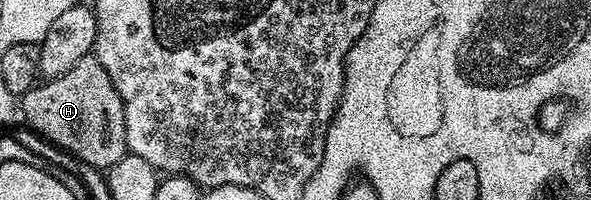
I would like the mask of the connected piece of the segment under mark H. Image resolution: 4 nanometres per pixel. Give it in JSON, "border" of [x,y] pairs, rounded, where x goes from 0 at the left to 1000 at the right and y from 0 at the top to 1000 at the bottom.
{"border":[[[161,275],[132,295],[132,315],[125,315],[125,335],[118,335],[118,355],[112,355],[112,375],[85,385],[73,415],[56,425],[47,465],[32,490],[30,545],[37,585],[41,565],[49,635],[58,660],[69,665],[78,700],[90,705],[98,740],[124,765],[132,800],[144,805],[146,820],[157,825],[169,855],[181,855],[217,760],[210,520],[186,395],[186,375],[179,375],[179,335],[173,335],[173,315],[166,315]]]}

